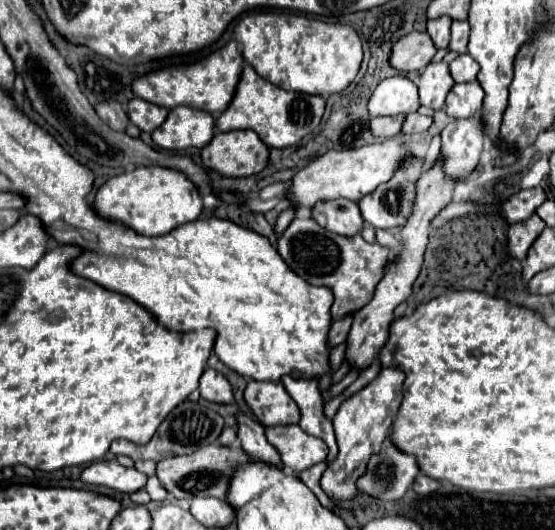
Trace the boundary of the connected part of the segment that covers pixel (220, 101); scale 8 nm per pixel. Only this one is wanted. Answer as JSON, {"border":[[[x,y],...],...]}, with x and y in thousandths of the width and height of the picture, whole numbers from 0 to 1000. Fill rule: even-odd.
{"border":[[[413,77],[405,89],[387,92],[384,100],[377,100],[366,111],[355,111],[344,119],[297,123],[258,145],[247,145],[236,157],[236,168],[247,183],[254,183],[268,194],[279,194],[286,202],[297,202],[297,206],[333,198],[333,202],[351,202],[351,206],[362,206],[373,213],[398,213],[413,198],[413,191],[423,175],[434,123],[438,123],[438,104],[431,96],[431,85],[423,77]]]}

